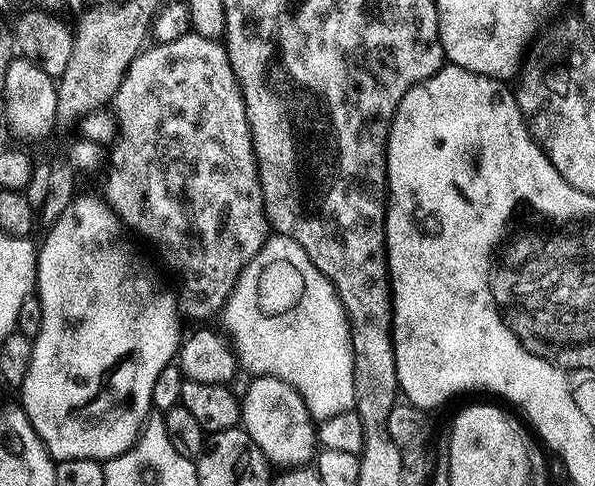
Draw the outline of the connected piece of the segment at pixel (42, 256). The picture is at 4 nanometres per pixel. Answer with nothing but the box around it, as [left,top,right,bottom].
[21,199,181,463]

